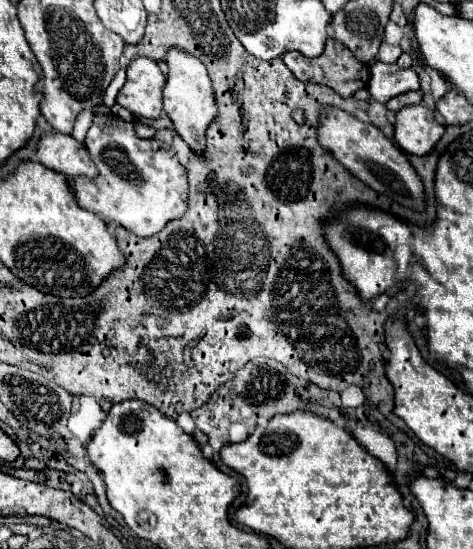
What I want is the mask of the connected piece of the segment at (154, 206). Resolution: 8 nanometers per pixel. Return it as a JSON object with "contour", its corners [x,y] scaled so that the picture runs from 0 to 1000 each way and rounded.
{"contour":[[[203,211],[182,248],[182,270],[207,306],[203,324],[161,324],[161,364],[178,383],[262,412],[288,430],[326,430],[351,404],[397,383],[397,321],[372,273],[334,255],[292,251],[283,226],[245,211]]]}

